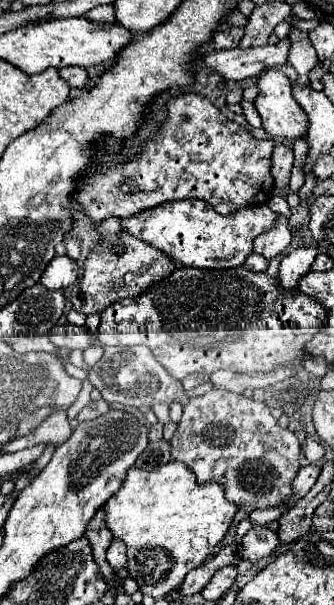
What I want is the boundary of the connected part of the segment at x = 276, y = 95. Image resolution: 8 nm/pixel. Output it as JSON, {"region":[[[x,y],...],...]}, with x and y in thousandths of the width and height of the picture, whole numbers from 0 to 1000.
{"region":[[[793,114],[769,124],[769,144],[775,157],[757,174],[787,197],[787,213],[847,230],[907,226],[919,210],[913,187],[877,164],[865,127],[847,117]]]}

